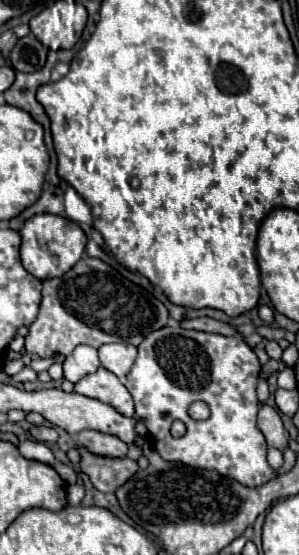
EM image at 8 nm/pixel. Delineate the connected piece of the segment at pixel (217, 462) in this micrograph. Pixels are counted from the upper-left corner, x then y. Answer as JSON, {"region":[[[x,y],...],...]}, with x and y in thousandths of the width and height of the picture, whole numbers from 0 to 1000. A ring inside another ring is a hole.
{"region":[[[545,589],[545,593],[525,593],[512,600],[498,600],[472,622],[465,622],[465,640],[438,661],[438,668],[425,672],[418,679],[418,697],[425,705],[438,708],[445,723],[452,723],[452,748],[485,762],[492,777],[498,777],[498,787],[505,787],[505,798],[512,798],[512,809],[552,827],[552,831],[572,831],[572,834],[612,834],[612,838],[632,838],[632,841],[652,841],[652,845],[699,845],[699,849],[726,849],[732,856],[746,859],[773,859],[786,867],[799,867],[806,874],[819,877],[860,877],[860,874],[880,874],[893,870],[900,863],[920,859],[920,849],[893,838],[893,798],[886,798],[886,787],[880,780],[860,773],[860,741],[866,741],[866,723],[860,723],[860,712],[853,712],[853,701],[860,701],[860,683],[866,683],[866,647],[860,640],[846,636],[846,629],[813,614],[813,607],[753,607],[753,604],[719,604],[719,600],[679,600],[679,596],[625,596],[625,593],[605,593],[605,589]],[[645,723],[686,723],[699,730],[699,755],[692,759],[645,759],[632,748],[625,748],[625,733],[645,726]],[[599,755],[619,762],[625,777],[612,787],[585,791],[572,787],[565,773],[572,773],[572,762]]]}

